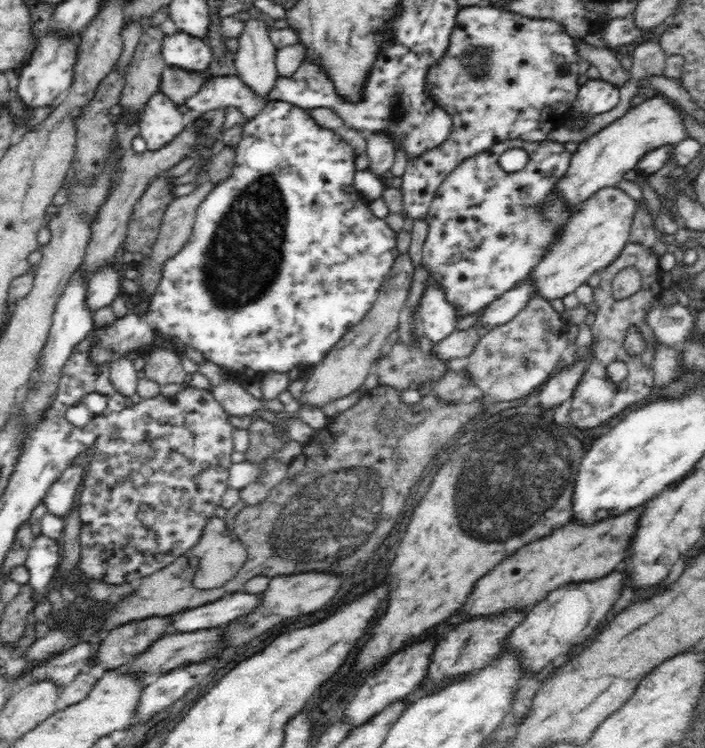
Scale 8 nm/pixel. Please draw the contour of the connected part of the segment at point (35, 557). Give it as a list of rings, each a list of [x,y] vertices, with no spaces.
[[[40,535],[35,538],[28,554],[25,567],[30,573],[29,586],[33,590],[34,606],[47,598],[48,584],[58,572],[62,549],[60,541]]]

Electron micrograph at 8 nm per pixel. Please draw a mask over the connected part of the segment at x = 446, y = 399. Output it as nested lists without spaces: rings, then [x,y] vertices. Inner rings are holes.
[[[463,370],[446,373],[434,386],[434,393],[442,403],[470,402],[479,397],[479,390]]]

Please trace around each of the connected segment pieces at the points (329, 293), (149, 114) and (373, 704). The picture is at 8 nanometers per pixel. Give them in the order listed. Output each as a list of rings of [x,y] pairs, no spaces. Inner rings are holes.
[[[274,101],[268,102],[264,110],[245,122],[243,135],[235,148],[235,158],[232,175],[216,188],[202,201],[197,208],[195,223],[192,234],[184,248],[172,258],[169,258],[164,265],[161,279],[154,294],[145,309],[140,314],[130,312],[125,317],[118,319],[109,327],[102,327],[94,330],[98,335],[98,344],[90,350],[90,361],[92,365],[110,366],[115,360],[124,357],[135,358],[142,356],[145,350],[158,348],[155,344],[157,338],[170,340],[176,347],[179,354],[184,354],[186,348],[193,348],[201,352],[208,361],[228,368],[230,371],[244,373],[248,376],[263,373],[288,373],[294,366],[312,366],[319,364],[330,352],[330,349],[353,327],[367,316],[370,308],[376,302],[385,276],[393,267],[393,262],[398,256],[396,251],[397,234],[394,233],[384,220],[380,220],[375,215],[356,216],[352,214],[354,210],[354,196],[346,196],[354,192],[354,178],[356,176],[356,154],[352,146],[330,129],[326,129],[316,123],[309,110],[299,108],[288,102]],[[364,220],[364,230],[346,230],[346,226],[352,224],[362,224]]]
[[[162,92],[156,94],[142,110],[139,118],[139,136],[146,143],[146,150],[164,148],[188,124],[184,114]]]
[[[436,640],[408,646],[406,650],[394,654],[378,672],[368,676],[366,682],[359,686],[358,692],[346,708],[346,718],[350,720],[350,725],[363,725],[381,710],[386,709],[391,702],[406,699],[410,692],[416,690],[420,683],[424,682],[434,650],[436,650]]]

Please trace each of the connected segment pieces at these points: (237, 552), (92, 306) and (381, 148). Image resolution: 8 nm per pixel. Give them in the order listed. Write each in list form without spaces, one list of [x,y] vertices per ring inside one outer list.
[[[215,516],[208,520],[199,544],[194,546],[188,553],[194,555],[196,559],[200,559],[198,568],[195,569],[194,587],[203,590],[216,589],[226,582],[232,583],[234,576],[240,572],[243,564],[247,561],[246,548],[238,540],[230,538],[224,520]]]
[[[116,266],[100,267],[87,281],[87,308],[94,311],[109,306],[116,296],[123,293],[121,282],[123,276]]]
[[[360,130],[367,140],[367,152],[369,158],[369,171],[374,178],[382,177],[384,172],[392,169],[394,151],[396,150],[395,137],[391,133],[365,133]]]

